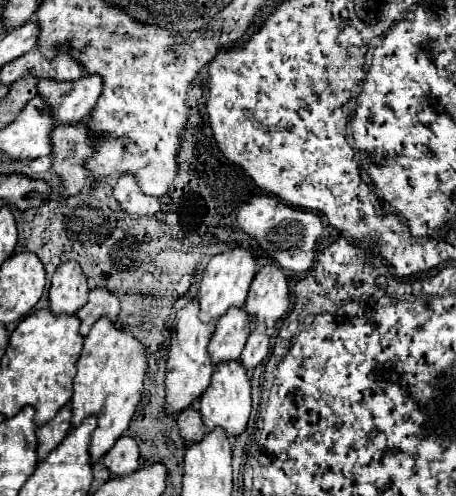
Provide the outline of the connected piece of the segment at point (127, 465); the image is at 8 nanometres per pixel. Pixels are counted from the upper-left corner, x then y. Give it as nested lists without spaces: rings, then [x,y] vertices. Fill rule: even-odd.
[[[123,434],[113,444],[113,448],[103,456],[101,462],[111,470],[113,476],[129,474],[129,472],[133,472],[133,470],[137,470],[141,466],[139,446],[137,446],[137,442],[129,434]]]

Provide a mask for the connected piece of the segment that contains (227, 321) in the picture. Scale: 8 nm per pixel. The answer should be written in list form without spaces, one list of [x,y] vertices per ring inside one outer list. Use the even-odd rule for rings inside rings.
[[[229,308],[221,320],[217,320],[215,334],[209,342],[209,354],[213,364],[223,360],[235,360],[241,356],[243,346],[251,334],[253,320],[249,320],[249,312],[241,308]]]

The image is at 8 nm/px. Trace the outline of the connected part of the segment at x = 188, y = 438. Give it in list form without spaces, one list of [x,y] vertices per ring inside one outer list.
[[[193,406],[181,410],[181,414],[177,416],[177,422],[179,422],[181,438],[185,440],[185,444],[199,442],[203,438],[203,434],[207,432],[207,428],[203,426],[203,420],[201,420],[199,410],[195,410]]]

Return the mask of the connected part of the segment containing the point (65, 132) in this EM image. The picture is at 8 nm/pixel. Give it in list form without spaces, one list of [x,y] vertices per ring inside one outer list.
[[[83,120],[81,124],[59,124],[51,132],[51,144],[53,144],[53,154],[55,154],[55,164],[51,170],[61,178],[65,186],[65,196],[79,194],[87,186],[89,168],[85,168],[85,160],[93,156],[93,148],[97,146],[97,136],[89,140],[89,128],[85,128],[85,122],[87,120]]]

